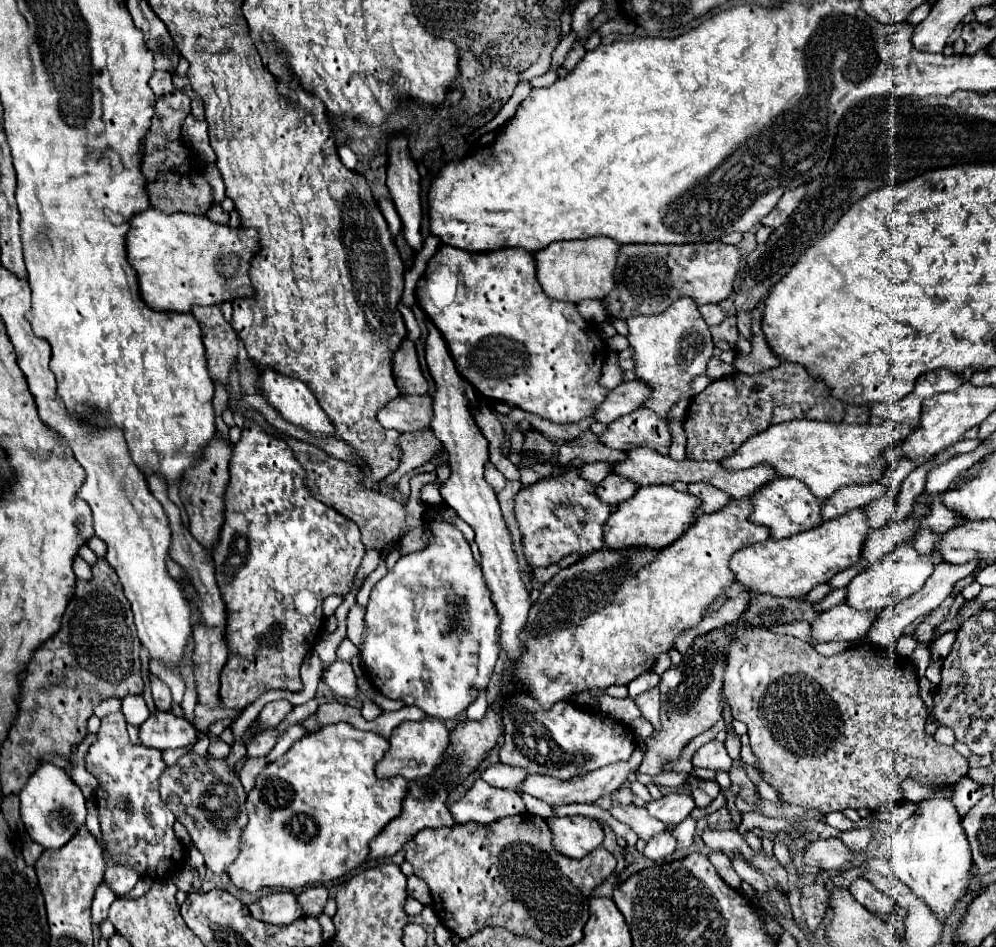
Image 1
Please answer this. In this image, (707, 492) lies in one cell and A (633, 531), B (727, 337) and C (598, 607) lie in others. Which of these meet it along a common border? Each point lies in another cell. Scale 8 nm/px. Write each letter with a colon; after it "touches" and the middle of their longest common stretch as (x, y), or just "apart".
A: touches (697, 498)
B: apart
C: touches (714, 511)

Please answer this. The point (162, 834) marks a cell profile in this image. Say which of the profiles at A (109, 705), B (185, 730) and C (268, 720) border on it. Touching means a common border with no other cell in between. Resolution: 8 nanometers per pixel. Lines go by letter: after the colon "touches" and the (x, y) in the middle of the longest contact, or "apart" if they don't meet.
A: touches (110, 712)
B: touches (151, 747)
C: apart

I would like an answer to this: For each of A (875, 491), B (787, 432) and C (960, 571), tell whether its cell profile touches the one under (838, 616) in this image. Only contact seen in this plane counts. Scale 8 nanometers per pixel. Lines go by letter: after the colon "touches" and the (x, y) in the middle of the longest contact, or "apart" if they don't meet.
A: apart
B: apart
C: touches (871, 626)

